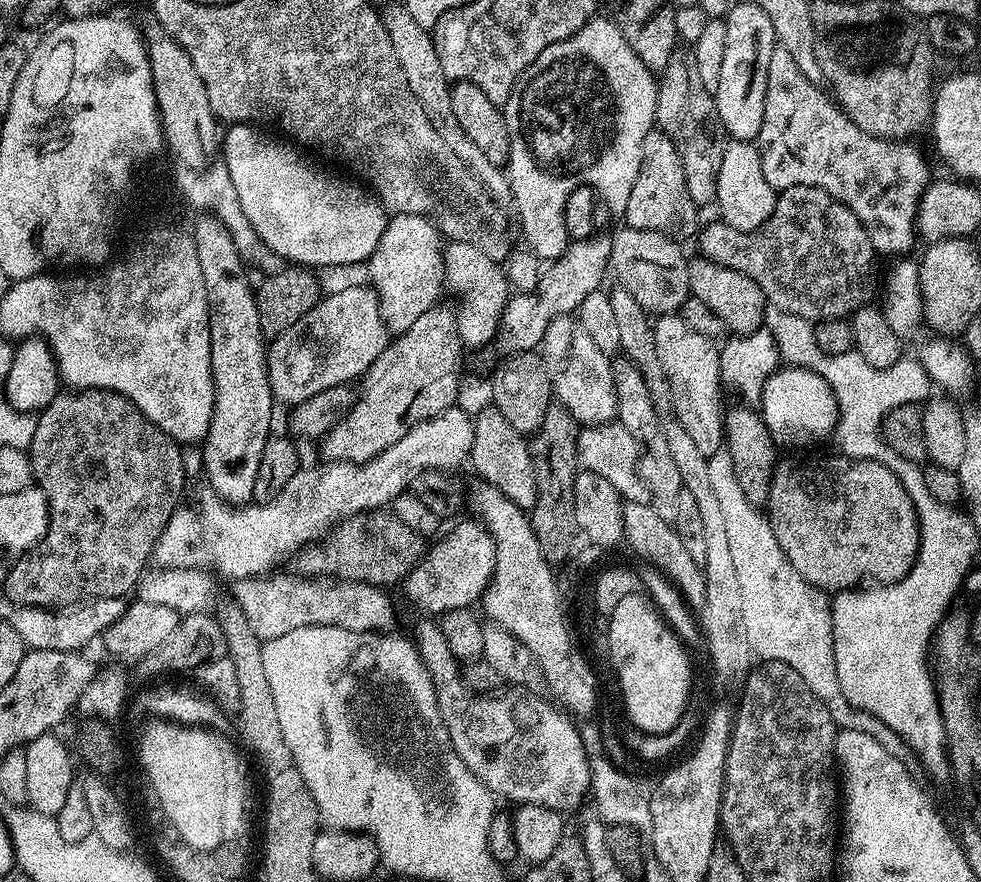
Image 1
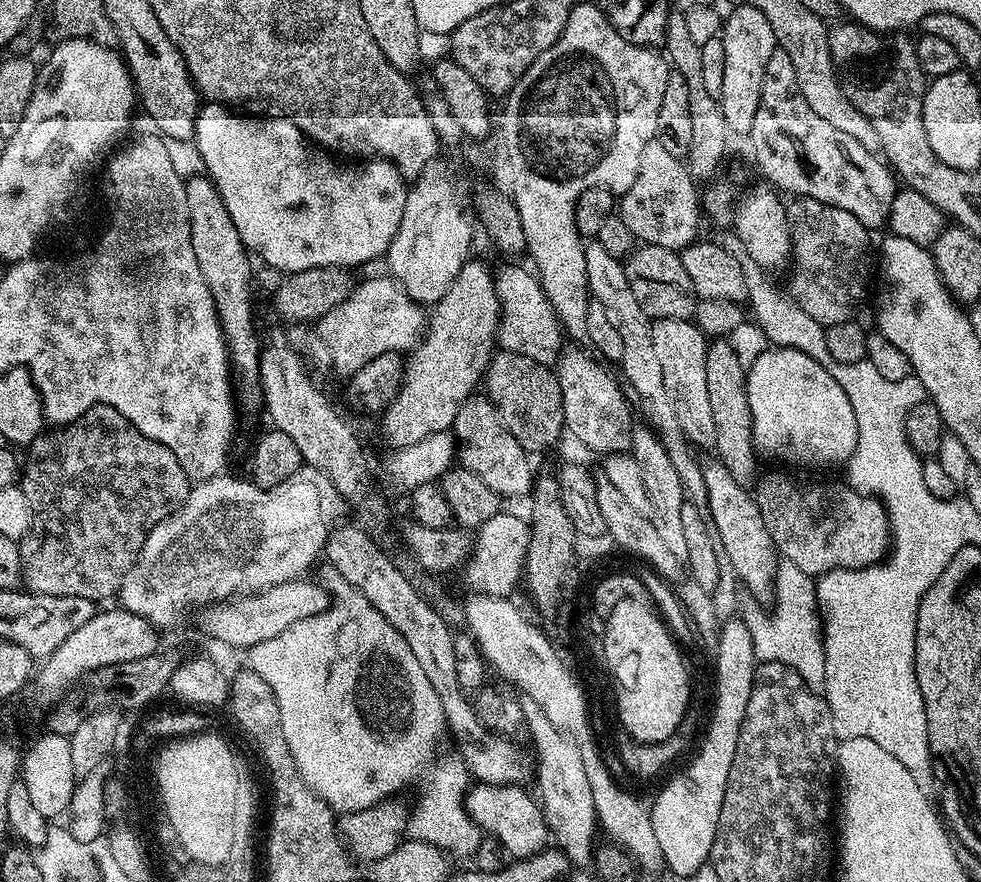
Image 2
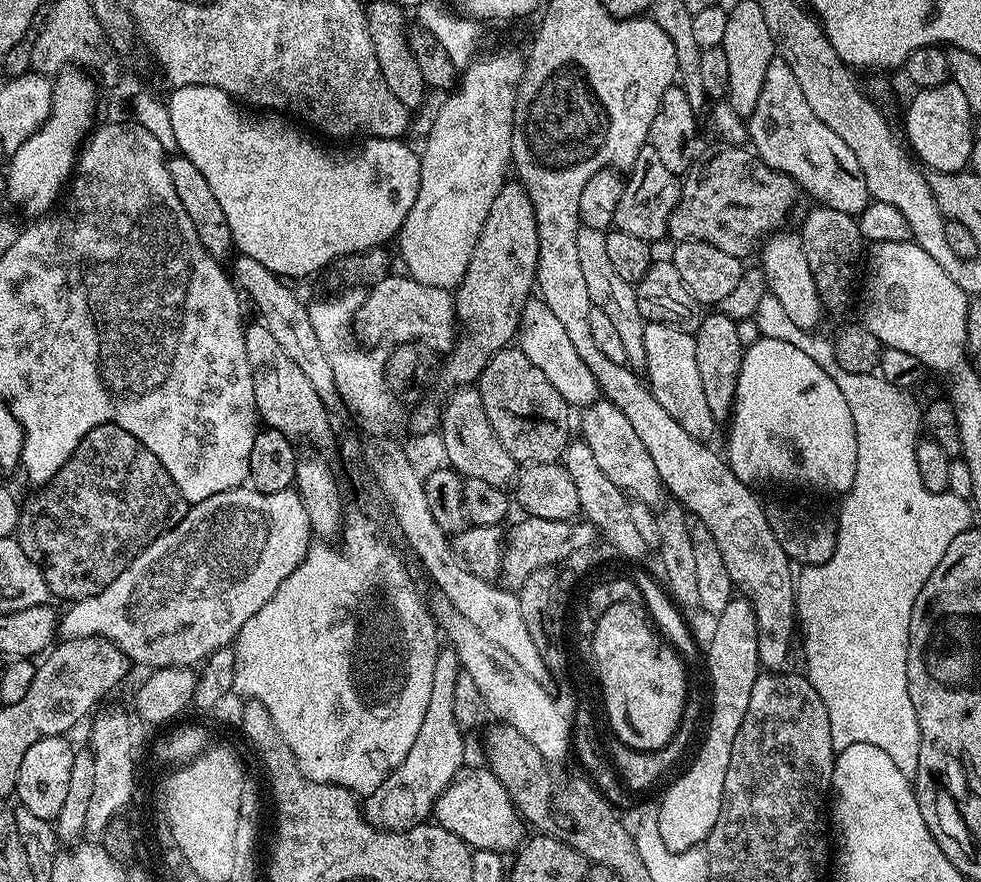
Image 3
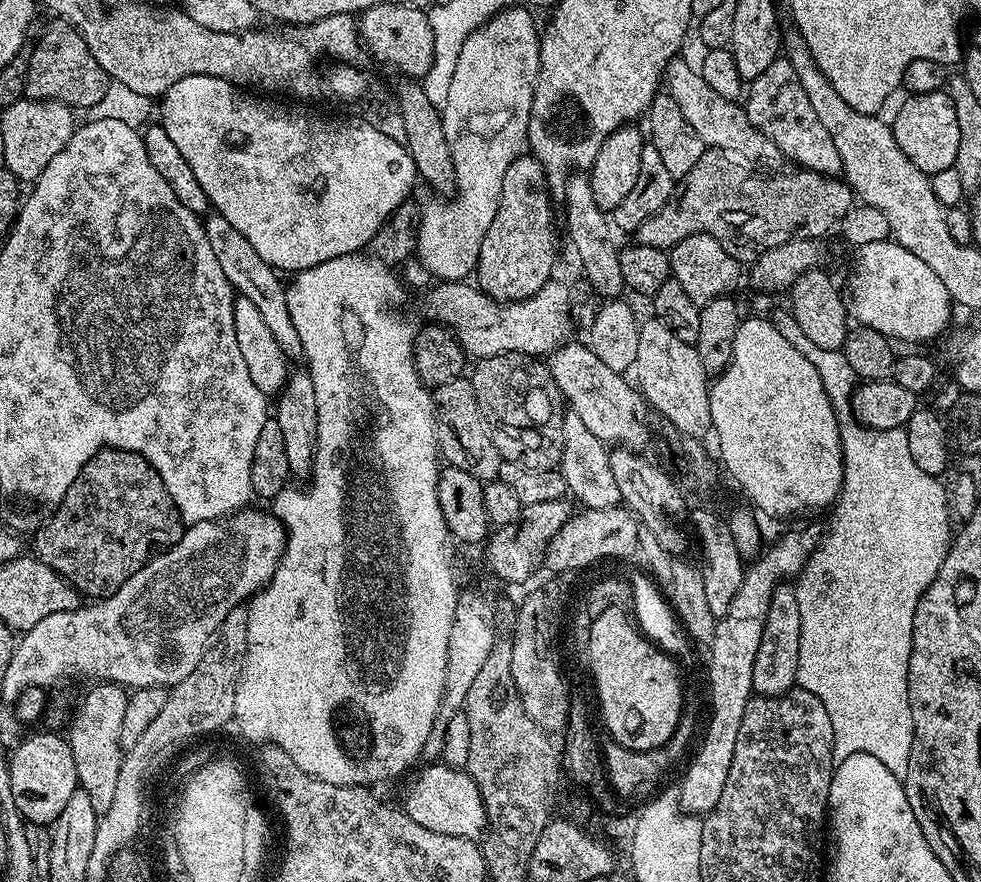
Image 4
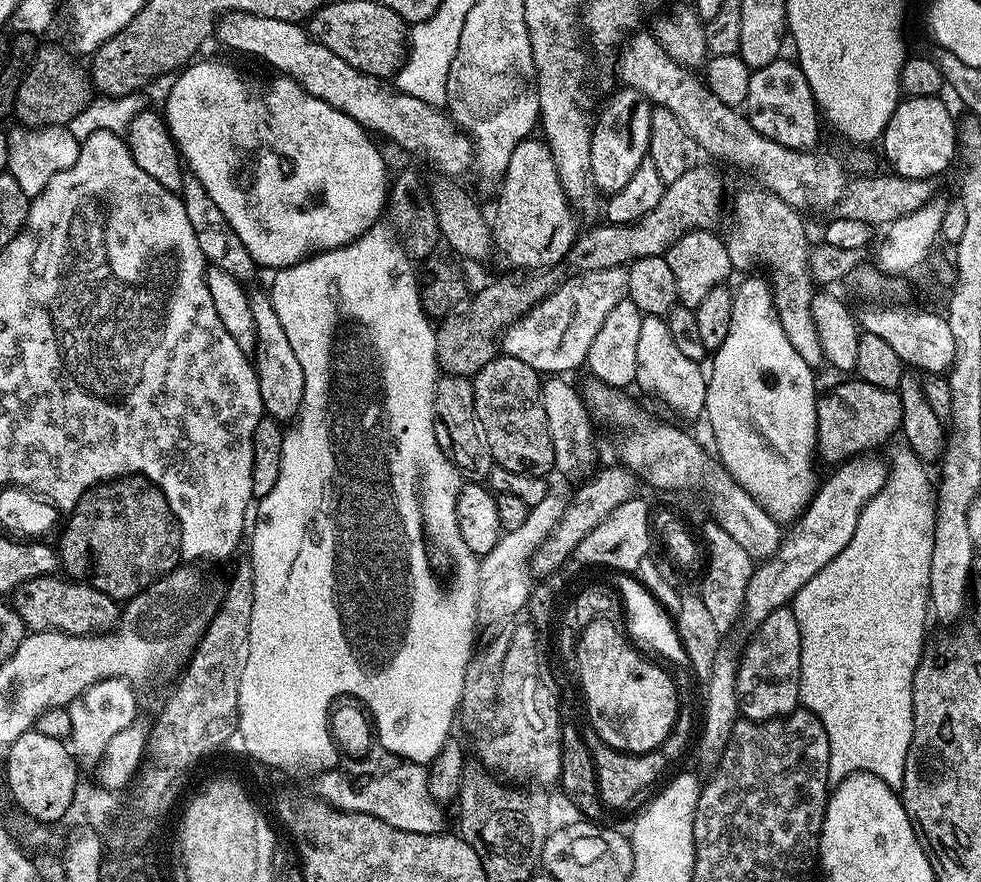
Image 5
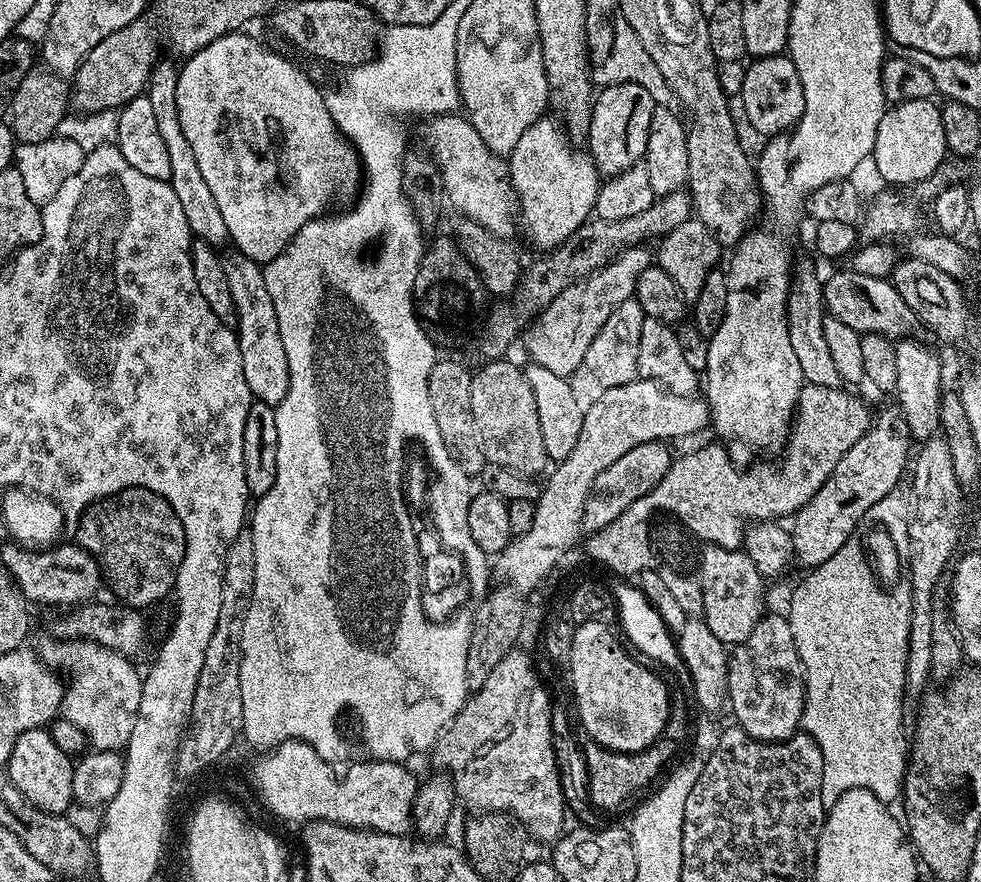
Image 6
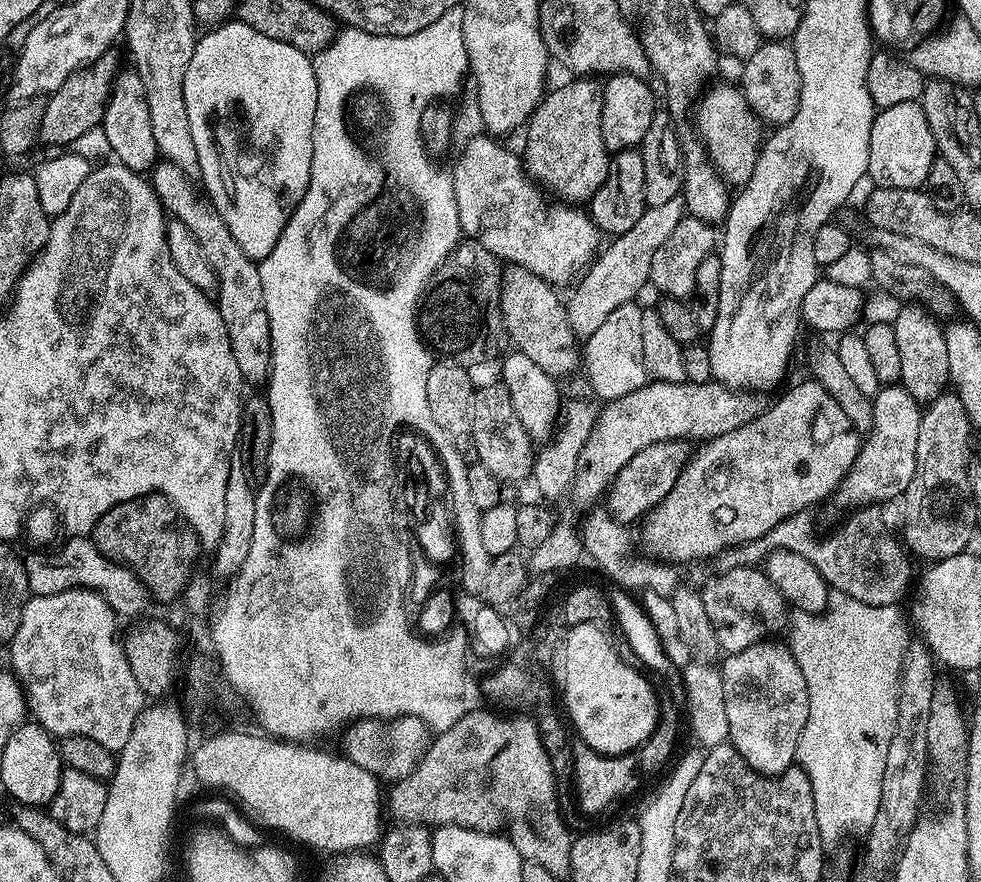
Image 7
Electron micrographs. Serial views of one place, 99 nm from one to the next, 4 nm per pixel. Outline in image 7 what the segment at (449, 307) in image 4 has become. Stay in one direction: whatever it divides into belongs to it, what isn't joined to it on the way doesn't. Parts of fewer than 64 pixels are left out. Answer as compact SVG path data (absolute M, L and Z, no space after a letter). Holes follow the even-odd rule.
M680 196L670 198L670 202L663 206L645 207L642 218L638 218L638 222L634 222L626 234L615 237L608 249L603 249L604 264L593 262L588 265L579 282L571 289L572 297L566 300L568 321L578 338L594 334L594 330L598 330L598 326L602 326L602 322L606 322L614 310L618 310L618 306L626 306L637 299L636 295L643 290L644 284L646 288L649 283L650 261L654 259L654 253L662 242L666 242L666 238L670 238L674 226L678 226L685 214L686 205Z

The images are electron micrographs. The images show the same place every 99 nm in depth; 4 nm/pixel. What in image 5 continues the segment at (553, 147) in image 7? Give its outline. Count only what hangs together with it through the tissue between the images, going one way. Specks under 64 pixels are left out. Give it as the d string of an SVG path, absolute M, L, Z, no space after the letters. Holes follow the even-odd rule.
M529 138L514 146L514 154L510 154L510 166L506 166L498 187L500 197L496 200L496 217L493 215L490 220L495 251L501 252L514 267L518 268L516 270L555 269L555 264L567 257L572 243L577 238L578 222L564 196L562 182L558 182L558 170L554 166L554 158L547 143L540 138Z

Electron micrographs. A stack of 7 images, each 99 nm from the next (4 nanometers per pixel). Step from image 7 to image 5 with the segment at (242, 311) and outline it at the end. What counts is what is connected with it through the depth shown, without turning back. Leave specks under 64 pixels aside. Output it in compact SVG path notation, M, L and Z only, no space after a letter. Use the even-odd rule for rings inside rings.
M253 291L250 299L256 330L254 367L258 378L258 390L262 394L262 406L273 420L295 421L300 414L300 408L304 405L304 375L302 365L298 362L298 354L294 354L294 349L290 346L278 314L274 314L271 295L267 291Z

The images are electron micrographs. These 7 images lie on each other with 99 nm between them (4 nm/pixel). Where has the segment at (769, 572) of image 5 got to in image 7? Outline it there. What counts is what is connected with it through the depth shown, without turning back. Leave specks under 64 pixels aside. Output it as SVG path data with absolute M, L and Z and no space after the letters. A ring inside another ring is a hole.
M890 384L881 387L872 401L874 410L874 426L866 434L866 439L860 445L860 452L856 455L854 466L846 474L840 484L838 497L844 504L851 506L872 506L876 500L892 500L903 497L910 486L910 478L914 478L914 462L918 454L918 422L922 406L900 384Z

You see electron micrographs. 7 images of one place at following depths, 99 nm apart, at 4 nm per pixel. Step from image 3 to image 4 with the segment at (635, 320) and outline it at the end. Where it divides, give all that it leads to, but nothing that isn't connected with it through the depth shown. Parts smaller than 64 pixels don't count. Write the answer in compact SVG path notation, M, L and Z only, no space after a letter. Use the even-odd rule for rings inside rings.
M573 174L564 181L562 189L564 195L564 224L568 227L568 240L572 243L572 248L576 251L576 256L580 259L580 264L584 267L584 276L592 283L592 288L596 292L601 292L604 298L616 298L625 291L625 284L622 278L621 267L619 266L618 245L614 235L614 229L610 223L609 213L603 212L598 206L598 202L594 202L594 194L590 190L590 182L587 175Z

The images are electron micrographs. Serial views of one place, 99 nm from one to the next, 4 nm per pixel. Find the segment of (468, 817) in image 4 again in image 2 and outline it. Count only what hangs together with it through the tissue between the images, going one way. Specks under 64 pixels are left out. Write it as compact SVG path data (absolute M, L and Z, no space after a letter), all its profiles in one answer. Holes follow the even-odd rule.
M481 784L469 787L464 809L477 828L492 836L504 847L509 857L525 860L535 852L544 851L550 840L544 811L535 795L528 796L527 787L519 784Z

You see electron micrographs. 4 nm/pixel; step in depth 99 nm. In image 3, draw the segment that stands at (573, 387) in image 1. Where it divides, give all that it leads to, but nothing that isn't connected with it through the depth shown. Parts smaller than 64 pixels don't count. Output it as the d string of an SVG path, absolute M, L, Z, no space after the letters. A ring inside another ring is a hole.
M600 398L595 404L587 405L580 416L579 435L590 446L594 459L598 462L598 470L614 482L614 486L621 488L632 500L642 502L650 509L663 505L666 500L664 484L658 478L658 469L655 468L646 446L638 438L634 426L630 426L626 414L618 410L609 400Z

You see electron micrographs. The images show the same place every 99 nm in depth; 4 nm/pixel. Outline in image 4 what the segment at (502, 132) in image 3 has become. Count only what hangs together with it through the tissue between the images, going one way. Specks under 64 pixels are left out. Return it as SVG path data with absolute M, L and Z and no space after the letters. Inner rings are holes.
M513 6L504 8L501 12L493 14L486 23L474 30L466 38L466 42L462 46L461 54L458 56L457 66L454 67L454 78L450 78L450 95L442 101L442 115L440 121L444 127L446 134L446 142L450 146L450 158L454 166L454 174L456 175L456 187L454 195L448 199L432 198L418 216L416 226L416 250L415 259L420 259L420 264L429 272L430 275L436 276L440 282L464 282L475 273L476 263L478 262L478 254L482 246L482 238L486 234L486 230L490 230L490 222L494 222L494 214L498 214L498 202L502 194L502 174L506 174L506 166L510 166L510 162L514 162L525 151L528 143L528 122L530 120L530 102L534 98L534 86L538 78L538 70L540 69L540 37L538 24L532 21L533 13L527 7Z

